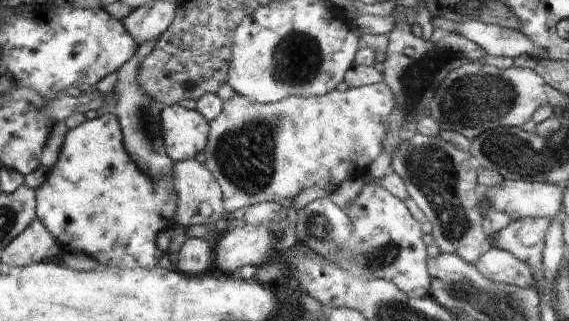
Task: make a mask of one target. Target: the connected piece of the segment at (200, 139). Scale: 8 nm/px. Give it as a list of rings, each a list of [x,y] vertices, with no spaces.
[[[179,103],[165,106],[161,111],[160,120],[165,150],[173,162],[191,160],[197,153],[204,151],[209,134],[209,123],[198,113],[198,110],[182,107]]]

